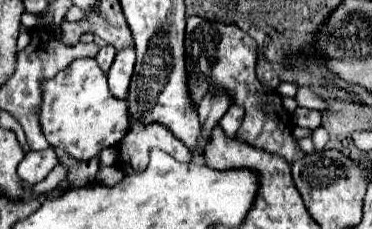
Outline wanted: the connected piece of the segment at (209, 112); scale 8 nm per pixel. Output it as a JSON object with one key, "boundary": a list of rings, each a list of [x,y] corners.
{"boundary":[[[210,93],[210,97],[206,97],[202,105],[198,105],[202,137],[210,139],[210,133],[214,131],[214,127],[218,125],[220,117],[226,113],[228,107],[230,107],[230,97],[226,97],[226,93]]]}

